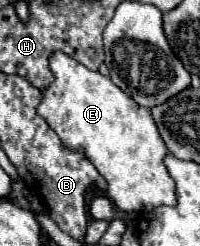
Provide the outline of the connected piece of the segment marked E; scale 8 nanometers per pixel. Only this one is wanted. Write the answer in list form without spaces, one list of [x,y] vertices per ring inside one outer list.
[[[54,52],[48,60],[50,72],[54,74],[54,82],[42,90],[42,100],[36,108],[36,112],[48,122],[48,126],[60,136],[62,144],[68,150],[82,150],[86,158],[94,164],[94,168],[100,172],[100,176],[108,182],[108,198],[124,212],[140,212],[140,210],[152,210],[156,206],[174,206],[176,204],[176,192],[174,192],[174,180],[170,178],[164,156],[166,156],[166,144],[162,142],[158,128],[154,124],[154,118],[148,108],[138,106],[126,92],[122,92],[108,76],[102,76],[100,72],[94,72],[80,62],[76,62],[72,56],[64,52]]]

